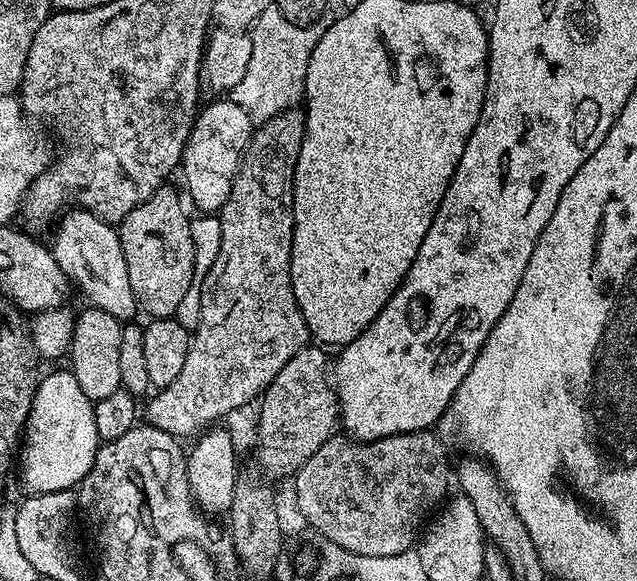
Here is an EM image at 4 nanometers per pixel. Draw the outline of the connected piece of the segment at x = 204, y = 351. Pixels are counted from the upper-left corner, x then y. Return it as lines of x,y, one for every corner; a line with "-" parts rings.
296,106
263,121
253,131
233,179
228,200
218,211
222,246
218,246
218,258
214,258
214,266
210,266
206,278
200,284
200,323
188,342
186,366
182,366
182,374
178,374
170,386
159,389
148,404
147,423
153,424
158,430
166,430
177,438
191,437
211,422
219,421
216,420
219,416
235,408
246,407
252,399
255,401
263,393
274,374
278,374
278,370
282,370
282,366
286,366
286,362
290,362
298,350
309,347
310,333
306,318
294,298
290,278
294,234
292,179
296,173
296,159
303,137
304,114

